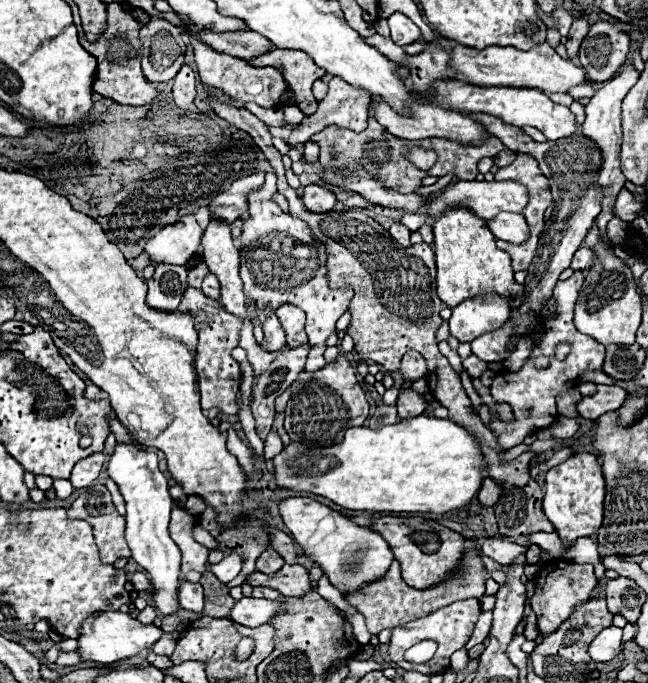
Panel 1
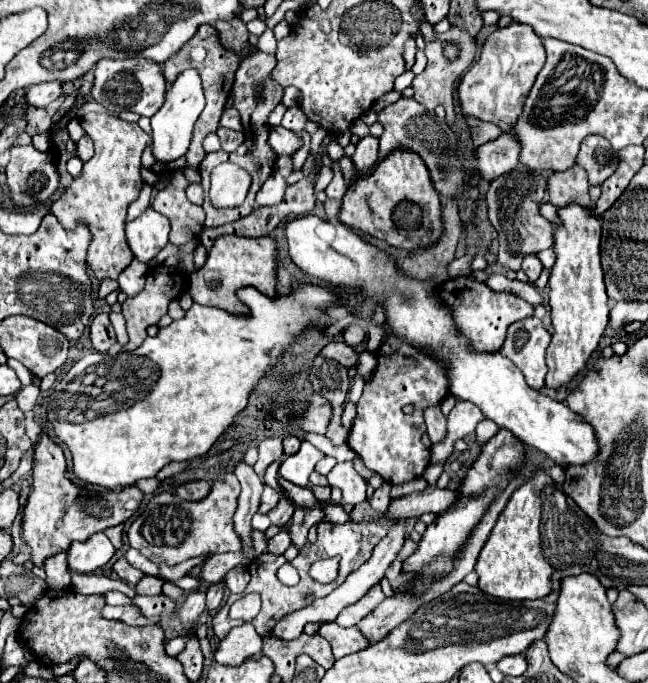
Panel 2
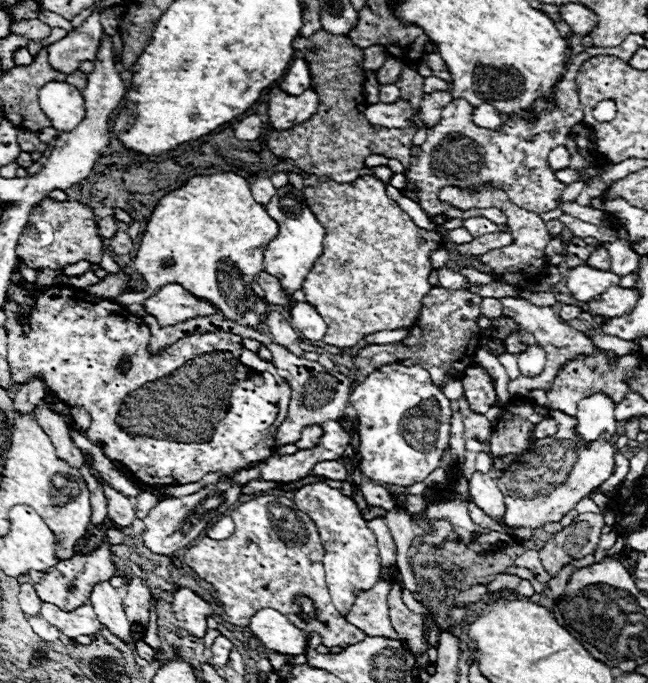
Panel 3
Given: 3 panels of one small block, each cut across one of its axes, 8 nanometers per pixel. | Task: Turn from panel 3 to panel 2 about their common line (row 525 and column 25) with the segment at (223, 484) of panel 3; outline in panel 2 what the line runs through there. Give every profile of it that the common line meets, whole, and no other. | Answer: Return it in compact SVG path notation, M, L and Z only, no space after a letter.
M12 146L6 166L12 202L18 208L46 204L58 188L58 168L52 154L38 152L34 146Z

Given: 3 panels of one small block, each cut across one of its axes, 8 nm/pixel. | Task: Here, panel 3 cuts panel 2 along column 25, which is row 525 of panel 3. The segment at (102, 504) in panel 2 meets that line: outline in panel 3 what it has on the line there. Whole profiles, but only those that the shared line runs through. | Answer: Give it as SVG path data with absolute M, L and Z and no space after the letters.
M550 408L550 414L556 420L558 432L538 440L534 450L524 454L524 458L512 464L498 480L508 508L504 524L510 528L536 528L546 522L560 522L588 492L614 474L616 446L604 434L588 446L576 432L576 418L554 408Z

